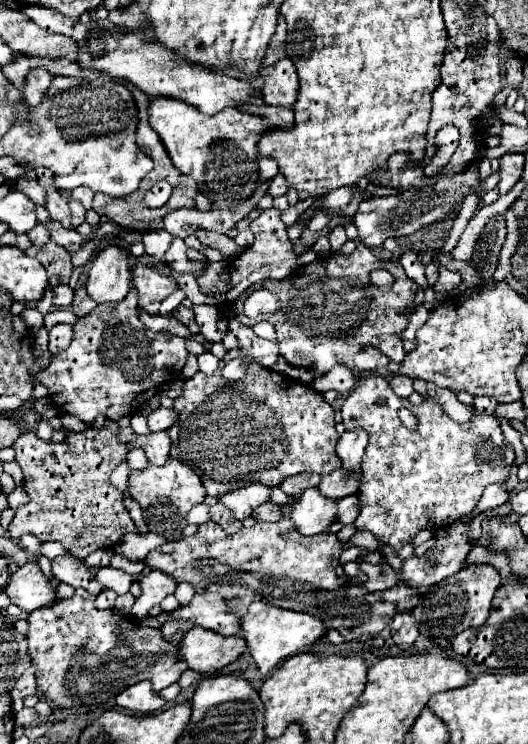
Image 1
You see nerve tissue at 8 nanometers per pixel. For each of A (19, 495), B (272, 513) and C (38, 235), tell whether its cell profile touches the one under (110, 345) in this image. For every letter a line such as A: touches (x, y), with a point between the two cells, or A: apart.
A: apart
B: apart
C: apart

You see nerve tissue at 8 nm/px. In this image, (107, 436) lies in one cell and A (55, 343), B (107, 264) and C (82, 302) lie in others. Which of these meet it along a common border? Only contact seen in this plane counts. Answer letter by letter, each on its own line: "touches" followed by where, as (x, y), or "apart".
A: apart
B: apart
C: apart

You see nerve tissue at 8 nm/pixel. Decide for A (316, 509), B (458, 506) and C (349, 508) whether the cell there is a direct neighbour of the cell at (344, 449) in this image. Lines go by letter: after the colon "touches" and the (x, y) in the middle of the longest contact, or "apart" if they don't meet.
A: apart
B: touches (367, 441)
C: apart

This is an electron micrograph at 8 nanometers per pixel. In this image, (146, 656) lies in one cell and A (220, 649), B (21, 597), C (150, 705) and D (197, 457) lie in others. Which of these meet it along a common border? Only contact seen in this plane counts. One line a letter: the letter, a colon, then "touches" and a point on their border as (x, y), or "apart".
A: touches (182, 658)
B: touches (43, 606)
C: touches (139, 682)
D: apart

